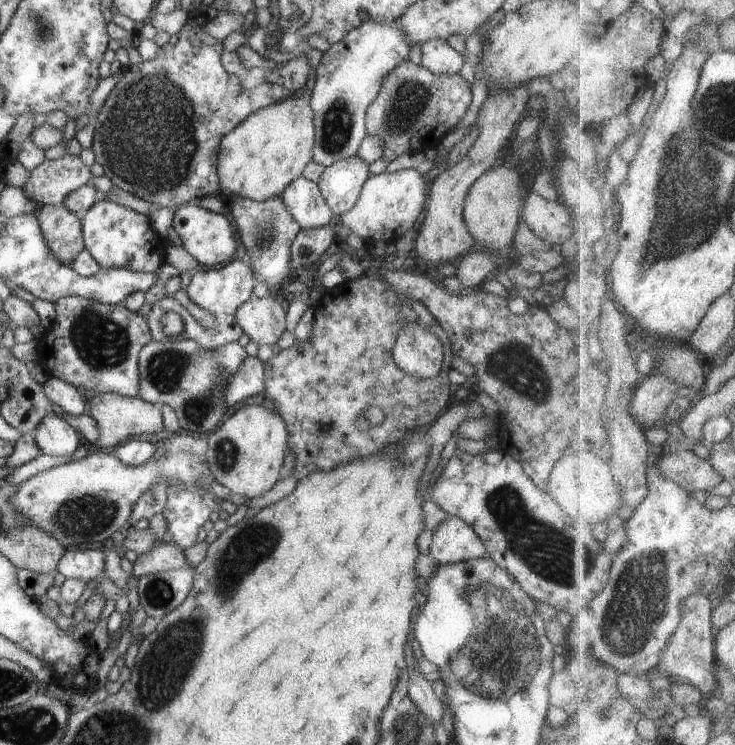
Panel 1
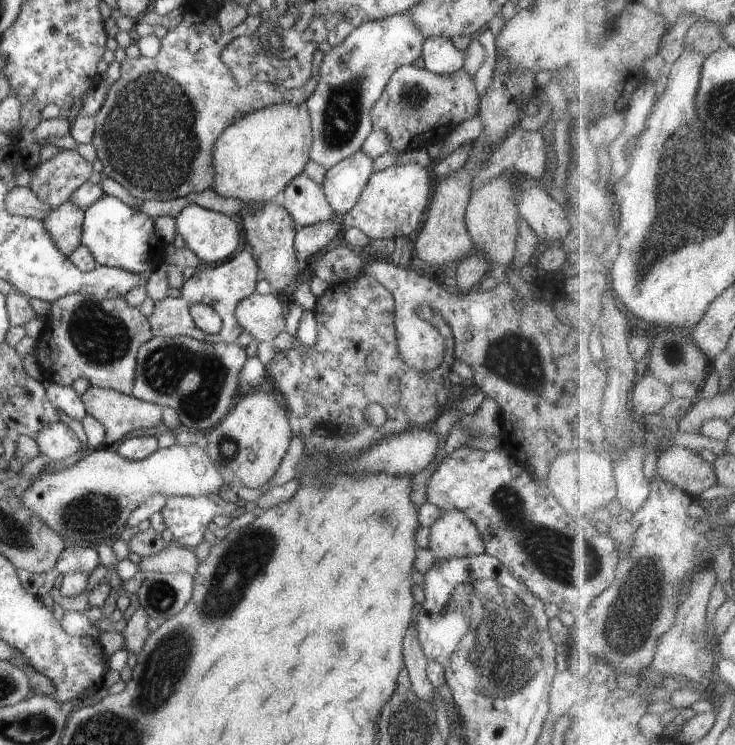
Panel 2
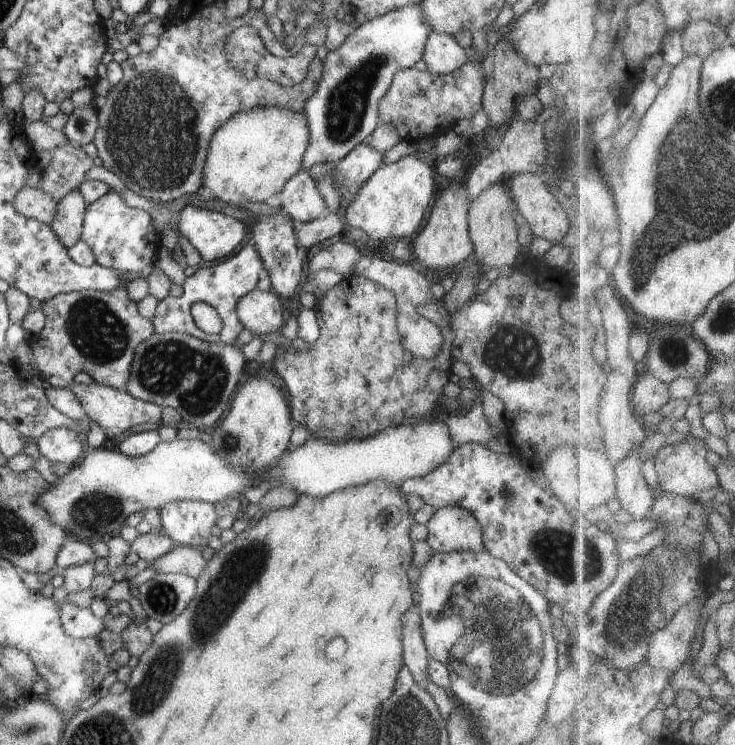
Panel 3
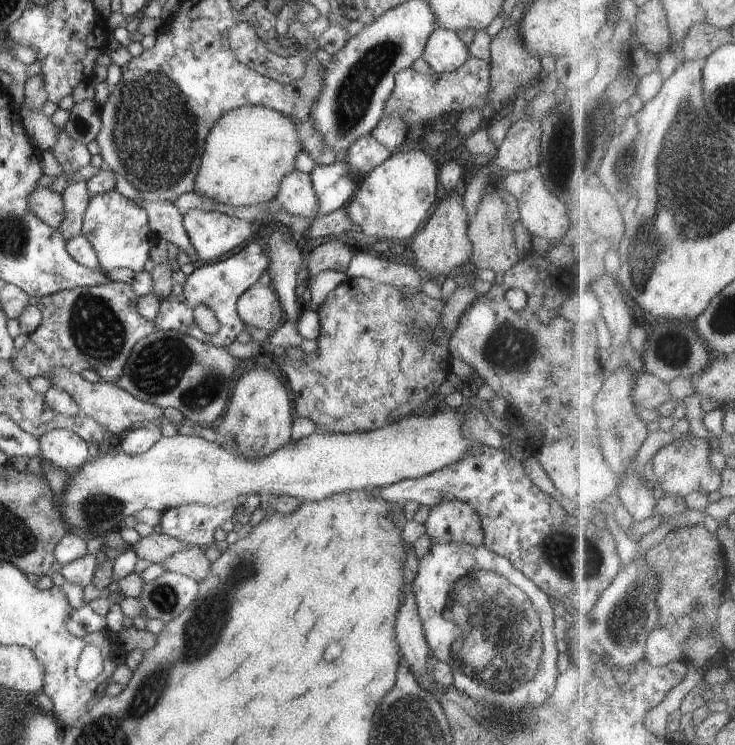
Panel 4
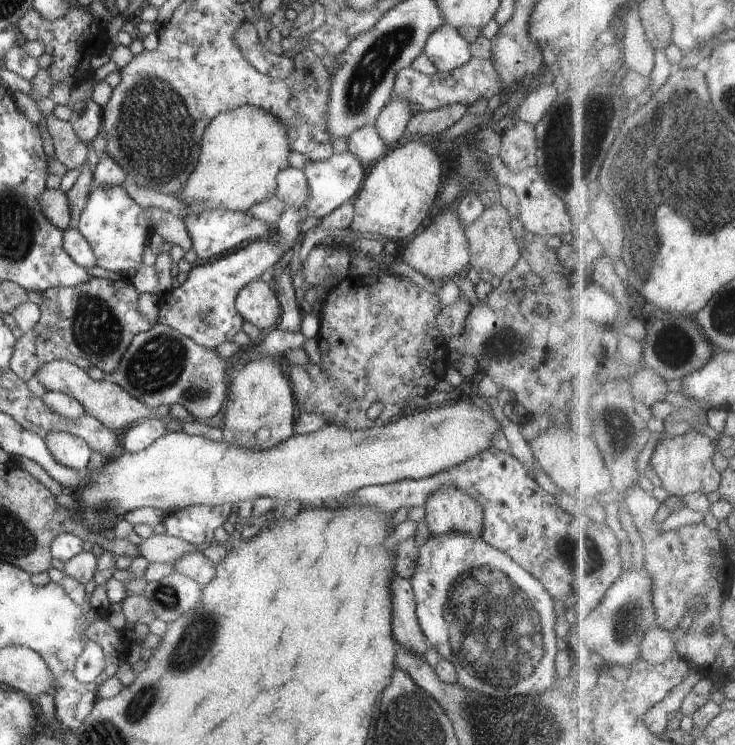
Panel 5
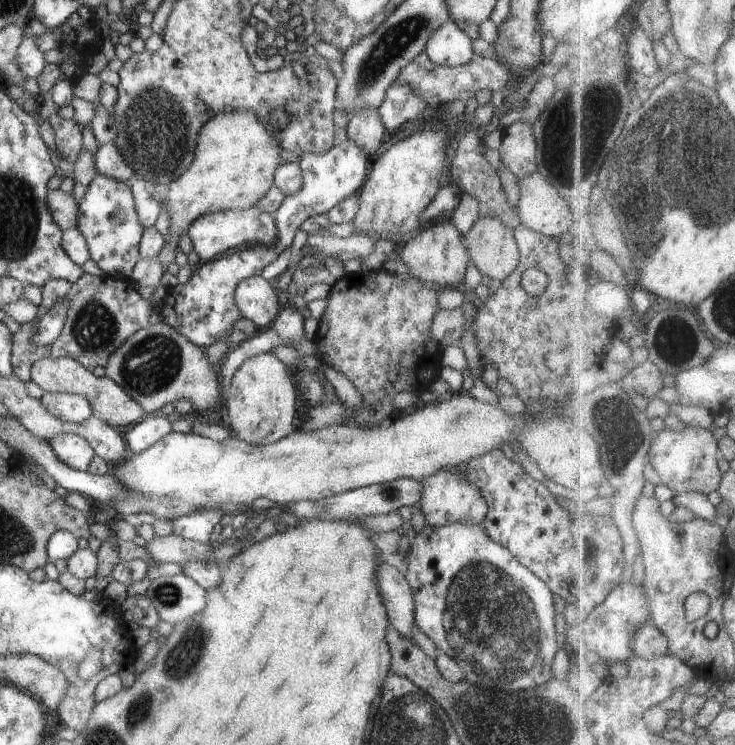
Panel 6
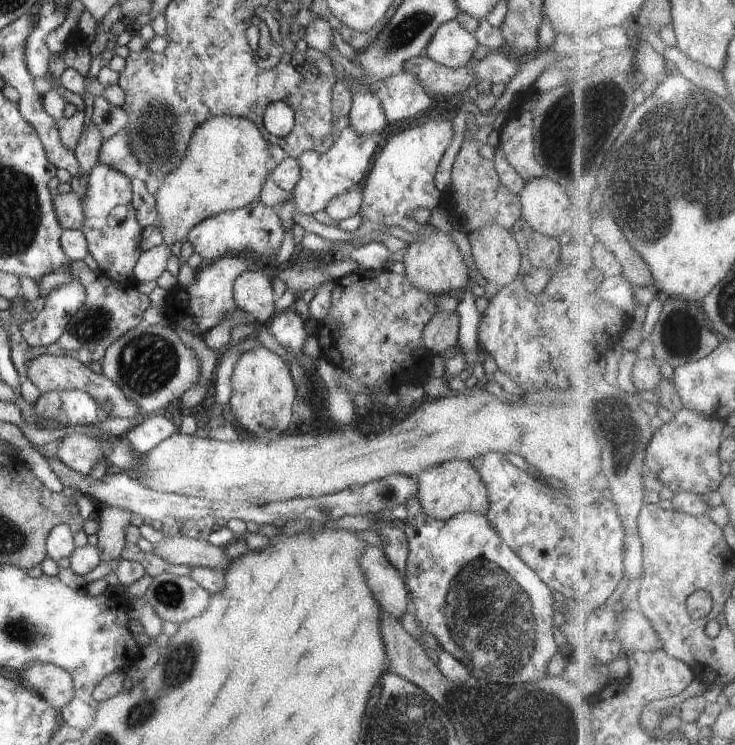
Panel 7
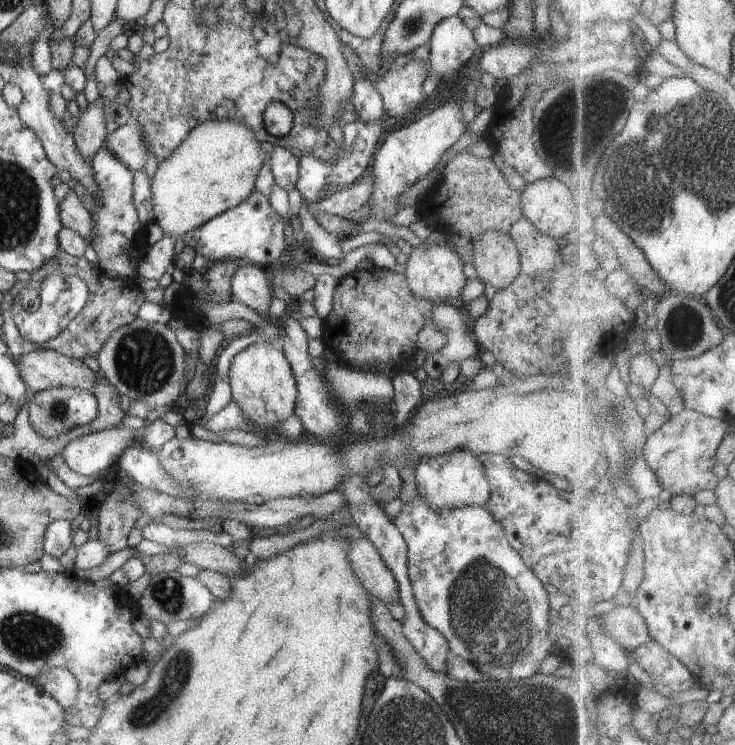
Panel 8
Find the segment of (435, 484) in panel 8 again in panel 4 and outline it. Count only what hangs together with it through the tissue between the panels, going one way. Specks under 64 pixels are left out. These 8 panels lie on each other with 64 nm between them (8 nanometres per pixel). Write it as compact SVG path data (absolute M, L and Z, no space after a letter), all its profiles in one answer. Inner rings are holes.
M444 500L432 506L424 526L432 543L462 542L483 546L480 516L468 502Z

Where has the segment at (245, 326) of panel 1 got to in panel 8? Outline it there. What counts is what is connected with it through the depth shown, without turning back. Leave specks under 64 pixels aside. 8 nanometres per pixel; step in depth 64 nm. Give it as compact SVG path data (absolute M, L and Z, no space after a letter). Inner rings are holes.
M241 262L231 278L232 300L242 302L268 319L268 309L274 293L267 268L250 262Z

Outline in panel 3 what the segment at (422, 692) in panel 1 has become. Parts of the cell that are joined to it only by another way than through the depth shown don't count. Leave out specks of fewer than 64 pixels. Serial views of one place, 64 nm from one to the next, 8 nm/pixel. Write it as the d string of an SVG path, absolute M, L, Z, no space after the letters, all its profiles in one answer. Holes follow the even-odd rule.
M413 601L402 616L403 665L410 670L414 682L426 689L430 682L427 674L429 657L422 632L419 610Z

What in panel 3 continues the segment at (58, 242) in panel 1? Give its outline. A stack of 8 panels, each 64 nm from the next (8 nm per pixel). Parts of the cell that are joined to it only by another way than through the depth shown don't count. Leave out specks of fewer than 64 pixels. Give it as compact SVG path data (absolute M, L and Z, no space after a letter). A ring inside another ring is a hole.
M80 188L70 190L58 203L58 212L50 228L56 232L56 236L67 250L81 240L86 208L87 203L80 194Z

